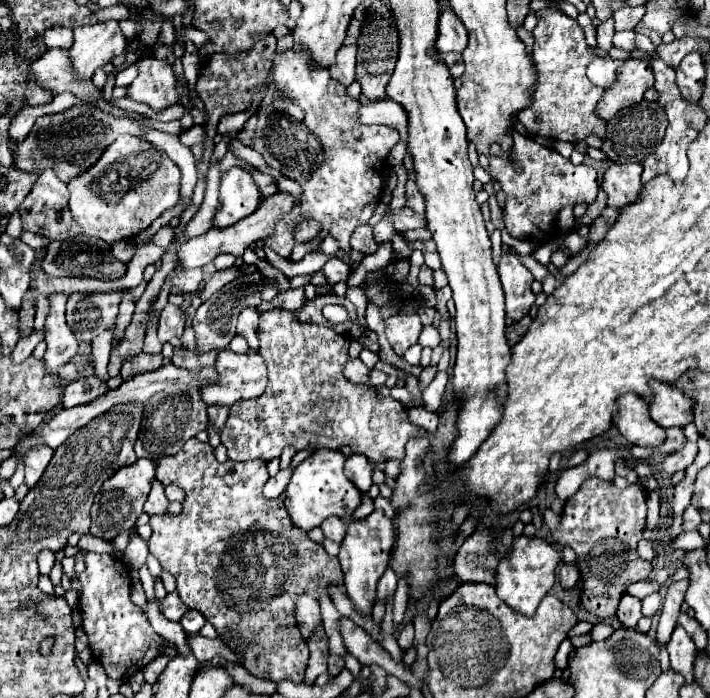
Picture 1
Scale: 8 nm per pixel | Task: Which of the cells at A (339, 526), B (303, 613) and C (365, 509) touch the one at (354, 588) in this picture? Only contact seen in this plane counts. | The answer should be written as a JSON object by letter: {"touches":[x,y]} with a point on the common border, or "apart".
{"A":{"touches":[345,533]},"B":"apart","C":{"touches":[362,519]}}

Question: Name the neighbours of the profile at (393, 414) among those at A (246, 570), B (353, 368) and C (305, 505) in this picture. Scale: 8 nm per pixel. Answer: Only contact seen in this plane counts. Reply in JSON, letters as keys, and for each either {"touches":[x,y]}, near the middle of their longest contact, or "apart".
{"A":{"touches":[248,460]},"B":{"touches":[349,379]},"C":{"touches":[328,447]}}

